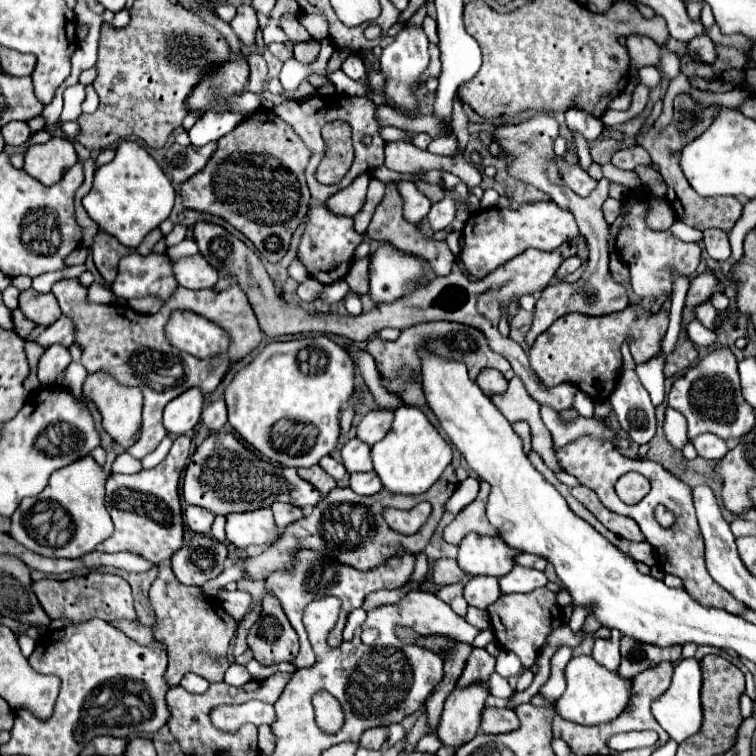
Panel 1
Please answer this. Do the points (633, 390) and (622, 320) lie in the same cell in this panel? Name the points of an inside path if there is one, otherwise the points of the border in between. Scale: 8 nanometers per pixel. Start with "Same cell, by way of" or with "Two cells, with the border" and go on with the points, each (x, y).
Two cells, with the border (609, 400), (623, 370), (621, 349), (624, 344), (628, 344), (636, 364)

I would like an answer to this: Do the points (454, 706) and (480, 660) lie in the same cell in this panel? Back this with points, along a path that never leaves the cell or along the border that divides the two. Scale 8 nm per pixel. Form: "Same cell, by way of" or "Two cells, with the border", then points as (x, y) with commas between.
Two cells, with the border (456, 686), (463, 688), (467, 687), (467, 685), (472, 685), (475, 681), (488, 681)

